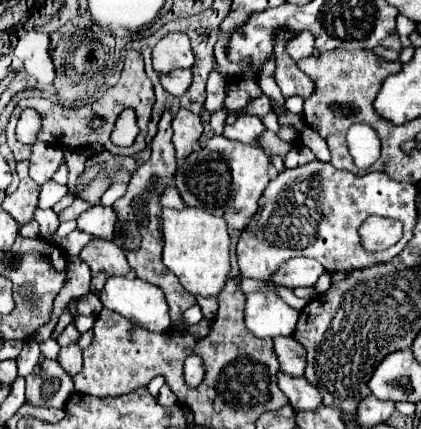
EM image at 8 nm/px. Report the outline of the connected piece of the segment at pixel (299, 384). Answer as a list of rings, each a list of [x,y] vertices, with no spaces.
[[[277,372],[277,384],[289,398],[289,404],[295,410],[317,410],[321,406],[321,394],[315,386],[311,386],[303,376],[293,378],[285,372]]]

